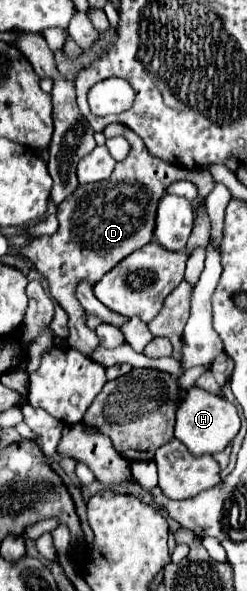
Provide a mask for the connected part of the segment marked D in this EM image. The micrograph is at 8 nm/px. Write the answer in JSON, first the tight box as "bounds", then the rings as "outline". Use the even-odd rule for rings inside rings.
{"bounds":[19,130,213,356],"outline":[[[123,130],[125,140],[131,150],[125,160],[117,162],[111,178],[87,186],[77,186],[75,194],[67,196],[57,206],[59,230],[53,236],[37,236],[19,248],[19,254],[29,260],[37,272],[49,282],[51,296],[61,304],[61,308],[69,314],[69,338],[67,344],[77,348],[85,356],[89,356],[99,338],[95,330],[87,328],[87,318],[83,306],[75,298],[75,286],[79,282],[91,282],[95,286],[99,278],[117,266],[119,260],[143,248],[153,240],[155,232],[155,210],[159,198],[165,194],[167,186],[175,180],[191,180],[199,188],[199,196],[207,196],[213,188],[213,178],[207,170],[185,170],[169,162],[161,162],[161,158],[153,158],[145,148],[143,140],[131,130]]]}

